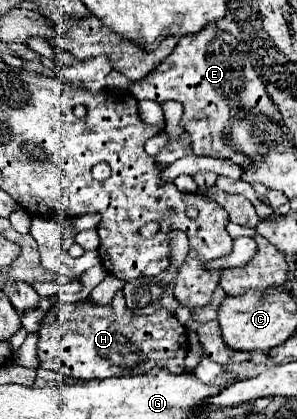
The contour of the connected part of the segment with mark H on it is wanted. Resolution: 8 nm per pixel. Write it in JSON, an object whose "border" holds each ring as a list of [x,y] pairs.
{"border":[[[117,292],[113,304],[95,306],[89,300],[65,304],[57,316],[57,304],[45,314],[39,330],[39,362],[41,368],[55,370],[75,380],[111,378],[111,376],[139,376],[159,366],[171,374],[185,372],[187,330],[167,310],[157,310],[153,316],[135,316]]]}

